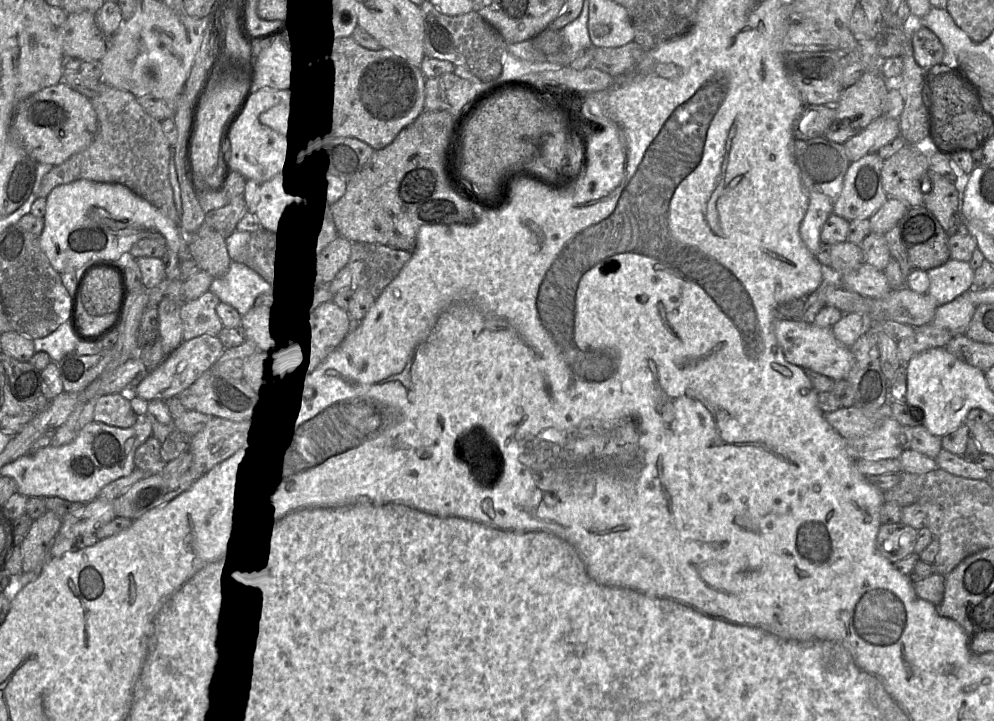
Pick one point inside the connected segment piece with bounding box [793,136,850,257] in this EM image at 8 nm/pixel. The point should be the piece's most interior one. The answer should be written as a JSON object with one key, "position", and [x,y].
{"position":[823,164]}

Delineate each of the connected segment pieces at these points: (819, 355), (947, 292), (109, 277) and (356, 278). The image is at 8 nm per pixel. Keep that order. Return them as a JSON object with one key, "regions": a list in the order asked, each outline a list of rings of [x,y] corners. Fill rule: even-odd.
{"regions":[[[[777,319],[774,332],[788,362],[833,380],[844,380],[848,376],[853,364],[853,354],[850,348],[835,338],[832,328],[819,327],[800,320]]],[[[949,259],[943,265],[928,271],[928,294],[943,305],[974,288],[974,270],[968,262]]],[[[101,266],[86,276],[79,299],[89,314],[105,315],[117,308],[123,290],[122,273],[118,269]]],[[[352,243],[348,268],[355,287],[368,290],[375,299],[411,258],[411,252],[378,243]]]]}

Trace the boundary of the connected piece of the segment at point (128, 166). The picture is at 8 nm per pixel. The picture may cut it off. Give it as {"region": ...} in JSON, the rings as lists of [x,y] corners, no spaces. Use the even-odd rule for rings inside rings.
{"region":[[[107,86],[93,98],[98,131],[91,144],[62,164],[55,165],[43,177],[38,198],[47,197],[52,189],[80,179],[119,183],[147,200],[180,227],[181,218],[174,203],[169,179],[171,146],[165,137],[161,121],[151,117],[132,93]]]}

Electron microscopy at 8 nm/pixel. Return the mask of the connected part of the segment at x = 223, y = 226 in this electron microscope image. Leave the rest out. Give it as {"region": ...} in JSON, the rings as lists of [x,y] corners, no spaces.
{"region":[[[238,196],[225,206],[207,212],[204,224],[227,238],[236,230],[236,225],[248,211],[243,196]]]}

